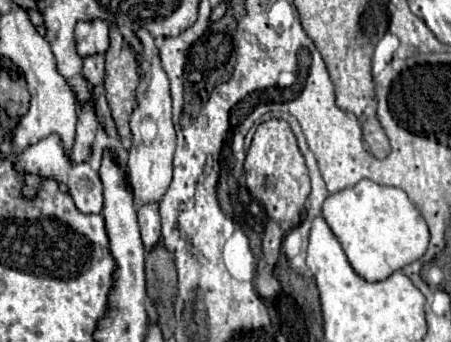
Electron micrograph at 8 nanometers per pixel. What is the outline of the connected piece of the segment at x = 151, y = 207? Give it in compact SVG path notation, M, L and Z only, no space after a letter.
M148 202L138 208L138 224L142 242L146 248L152 248L160 240L160 212L158 202Z

